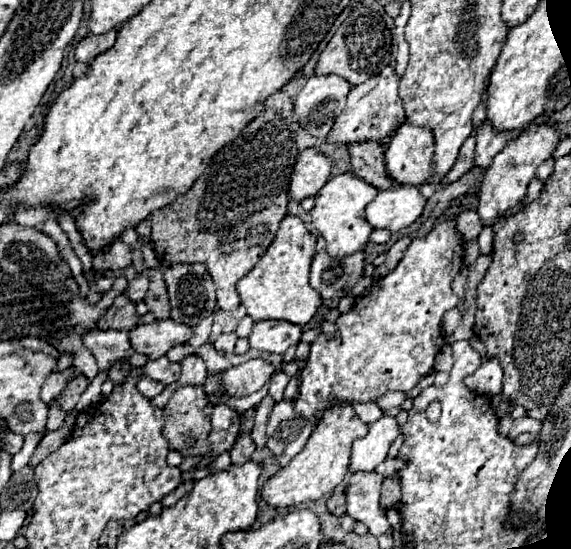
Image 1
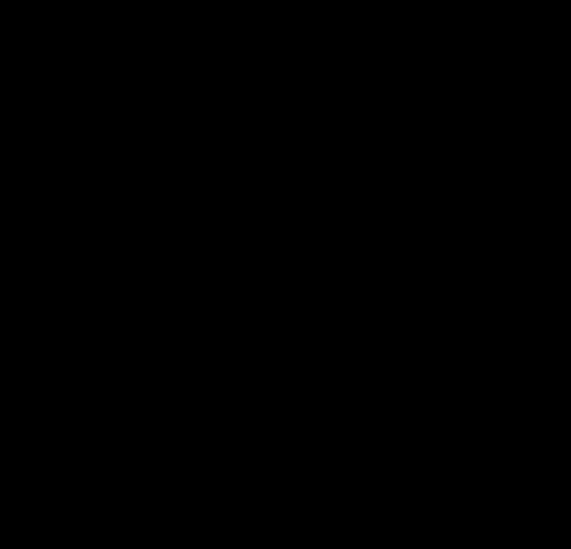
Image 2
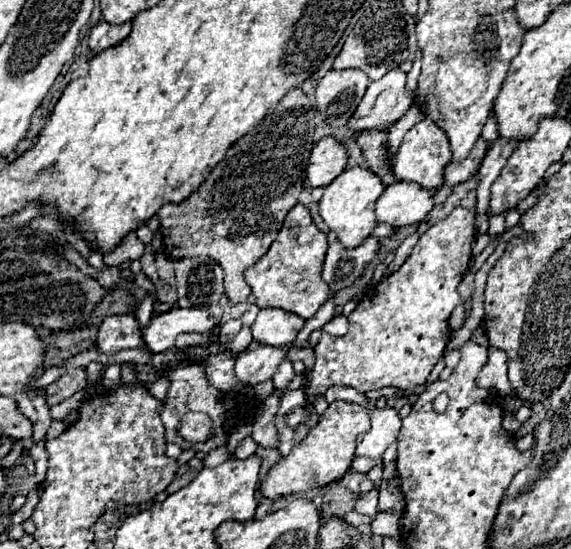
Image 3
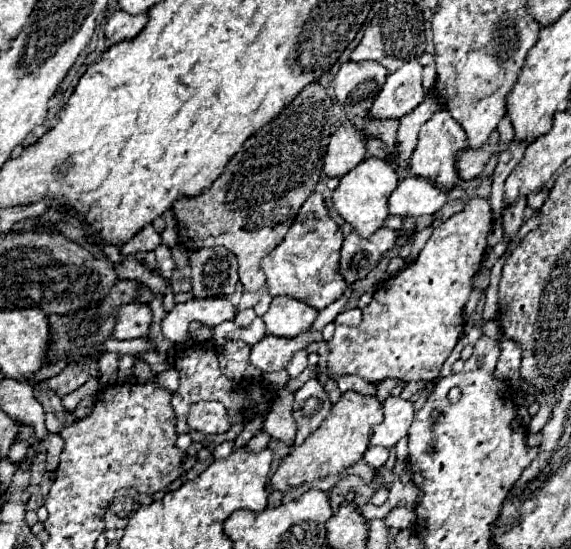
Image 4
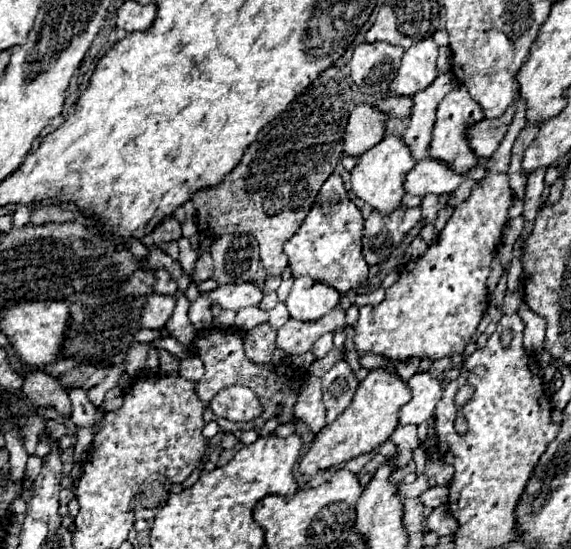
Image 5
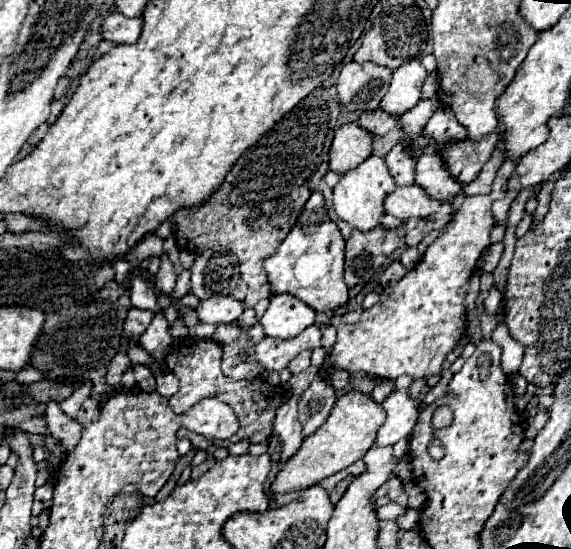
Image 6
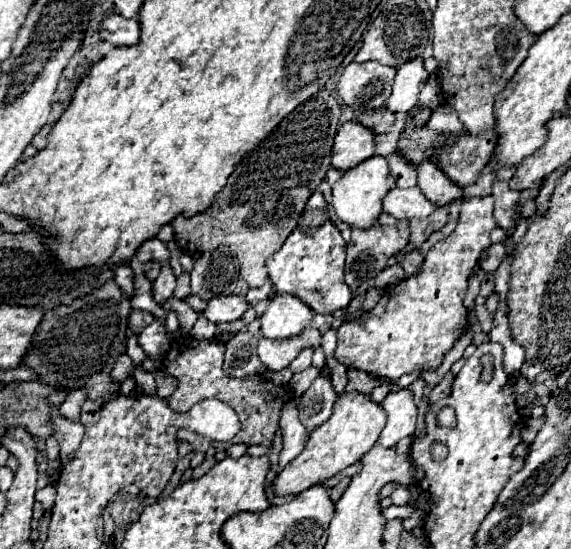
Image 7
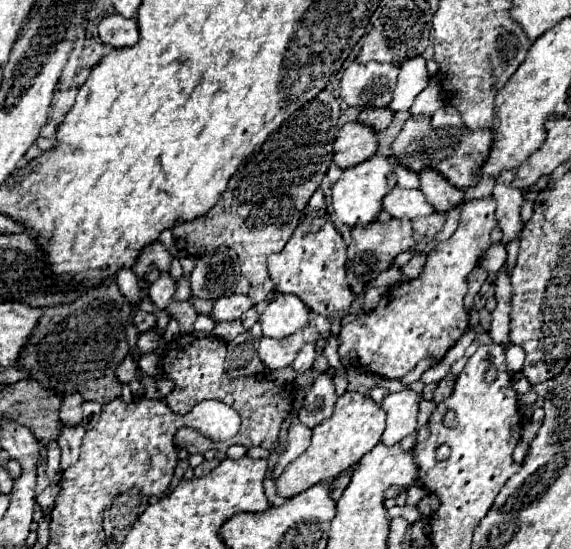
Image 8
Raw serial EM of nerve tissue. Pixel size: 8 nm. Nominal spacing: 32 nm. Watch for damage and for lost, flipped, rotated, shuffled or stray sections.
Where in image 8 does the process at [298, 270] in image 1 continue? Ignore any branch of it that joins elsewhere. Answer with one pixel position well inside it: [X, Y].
[313, 266]

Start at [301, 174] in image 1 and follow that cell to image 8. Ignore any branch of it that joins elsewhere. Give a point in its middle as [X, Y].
[357, 143]

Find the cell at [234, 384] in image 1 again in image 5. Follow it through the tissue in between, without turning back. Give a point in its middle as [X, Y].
[296, 338]

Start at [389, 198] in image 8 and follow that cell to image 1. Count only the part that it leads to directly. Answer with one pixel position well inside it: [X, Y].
[396, 208]

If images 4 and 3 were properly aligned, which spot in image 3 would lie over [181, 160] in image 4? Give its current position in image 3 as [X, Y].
[166, 171]

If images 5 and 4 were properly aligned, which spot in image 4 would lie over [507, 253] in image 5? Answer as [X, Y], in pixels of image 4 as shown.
[486, 278]

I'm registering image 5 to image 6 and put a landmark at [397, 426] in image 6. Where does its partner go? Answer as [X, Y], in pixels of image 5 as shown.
[423, 405]

